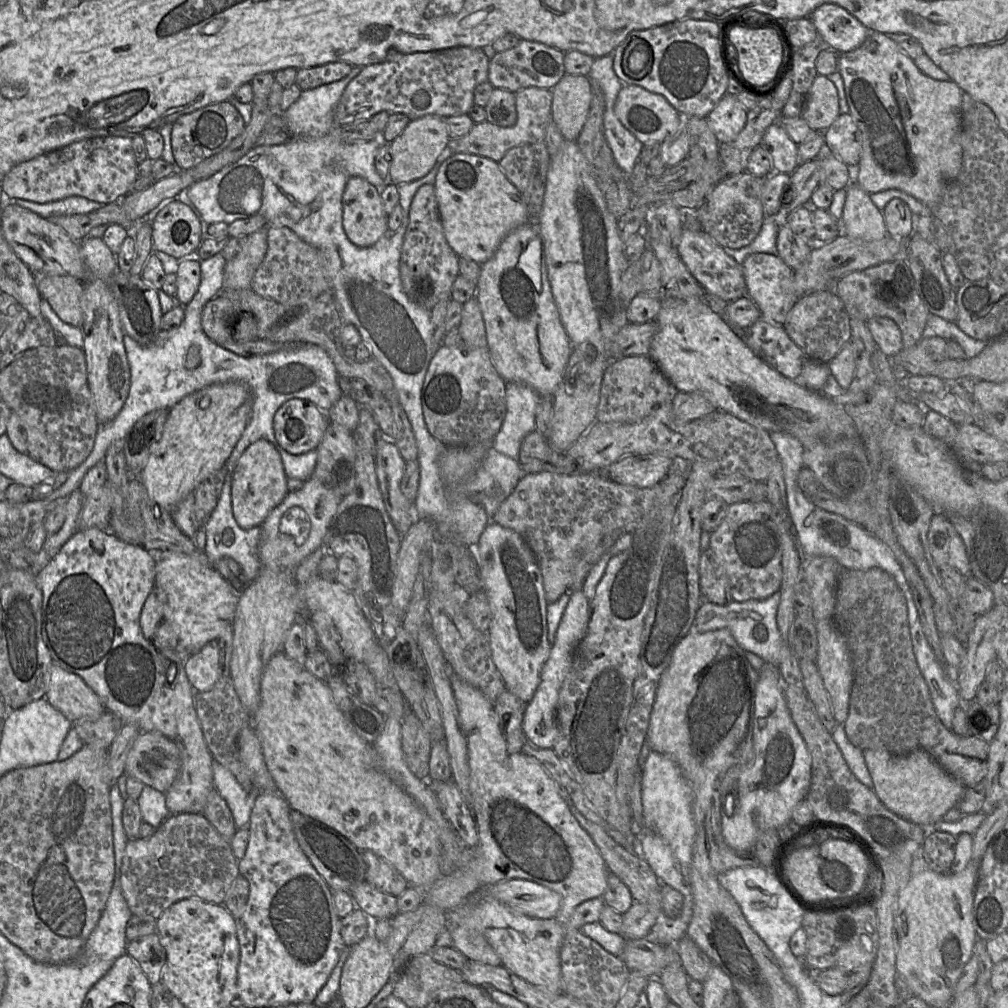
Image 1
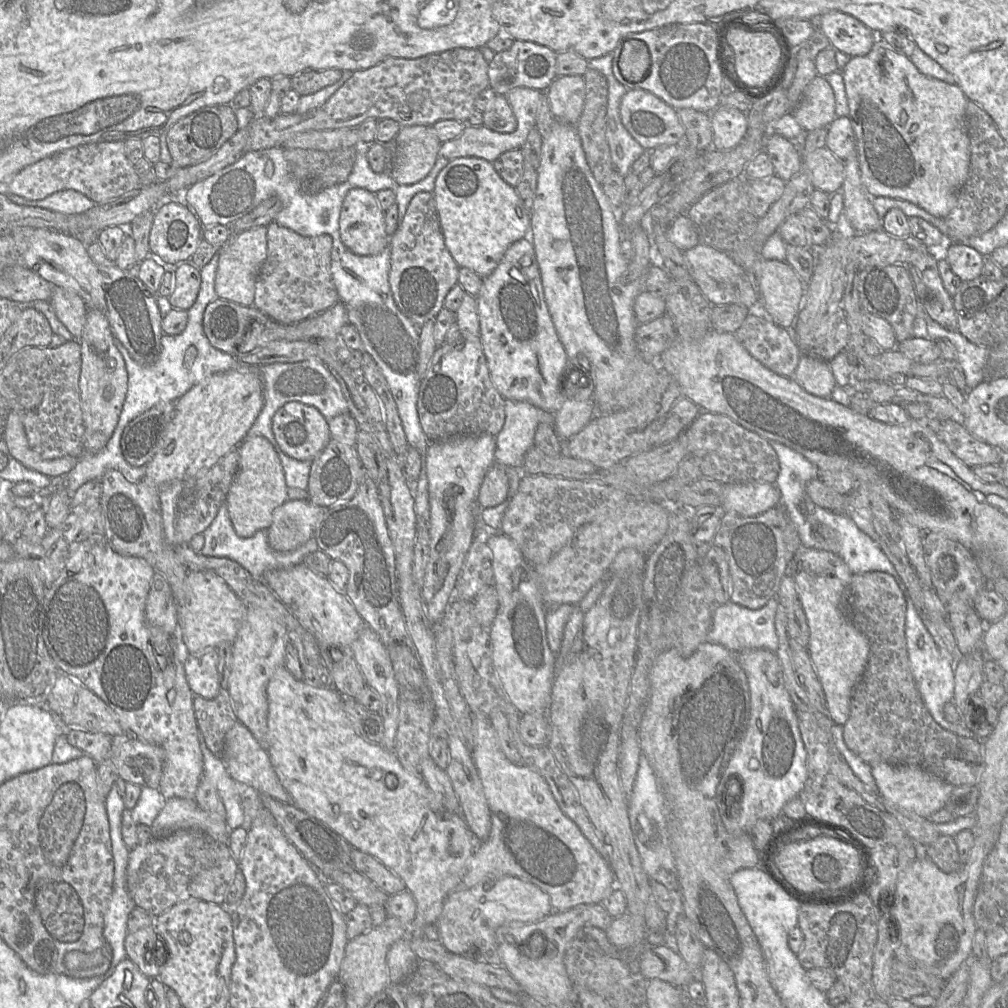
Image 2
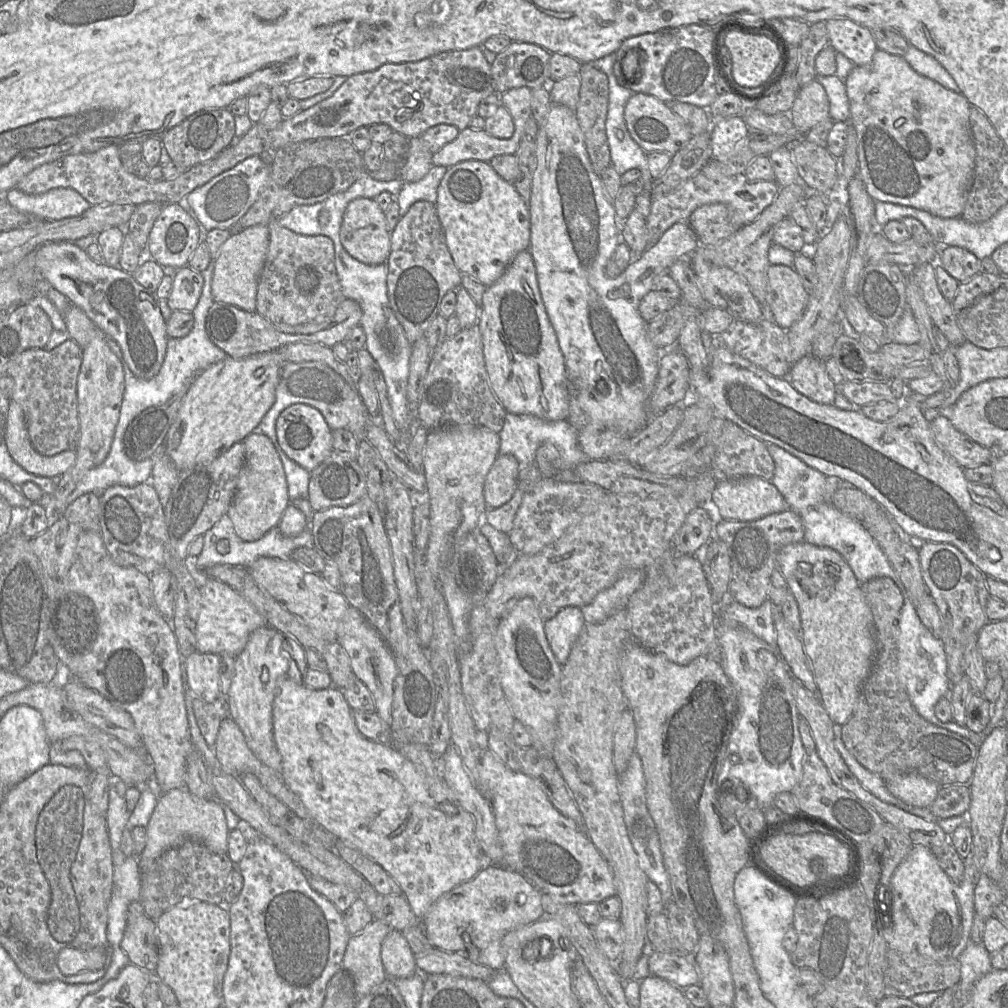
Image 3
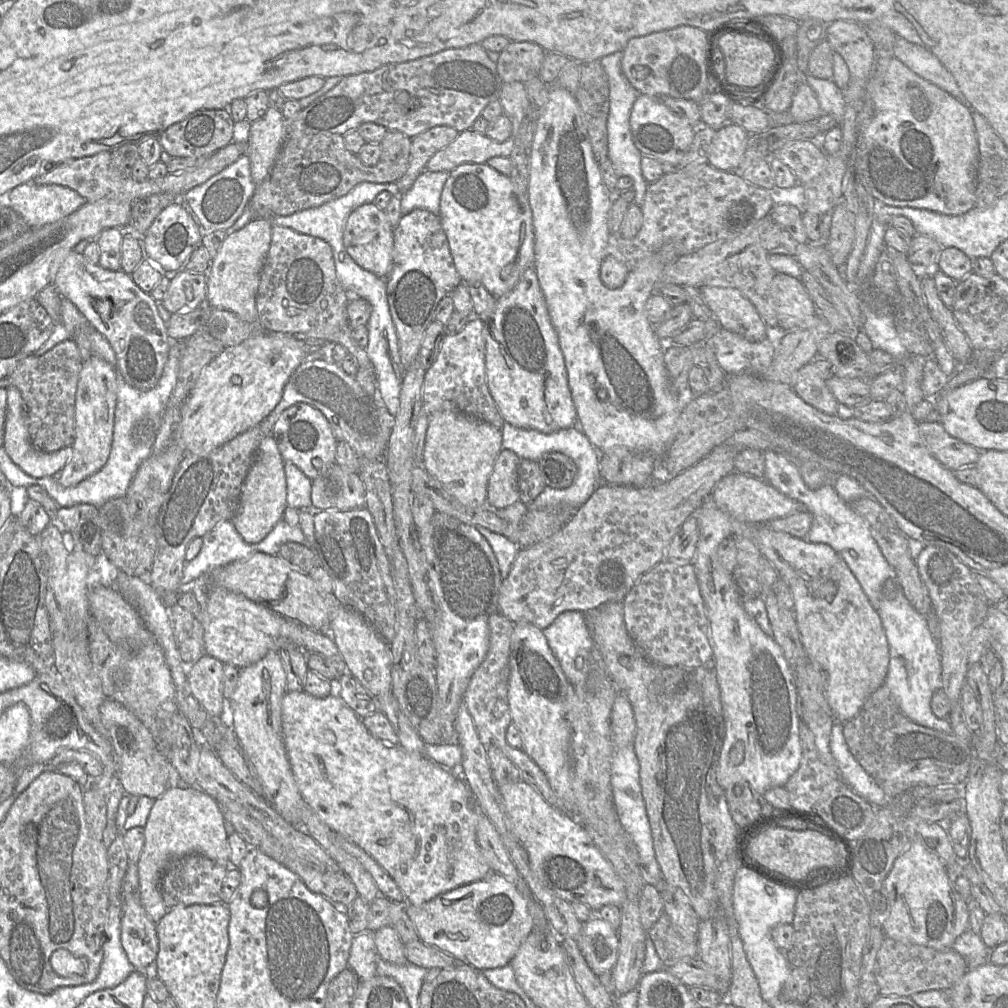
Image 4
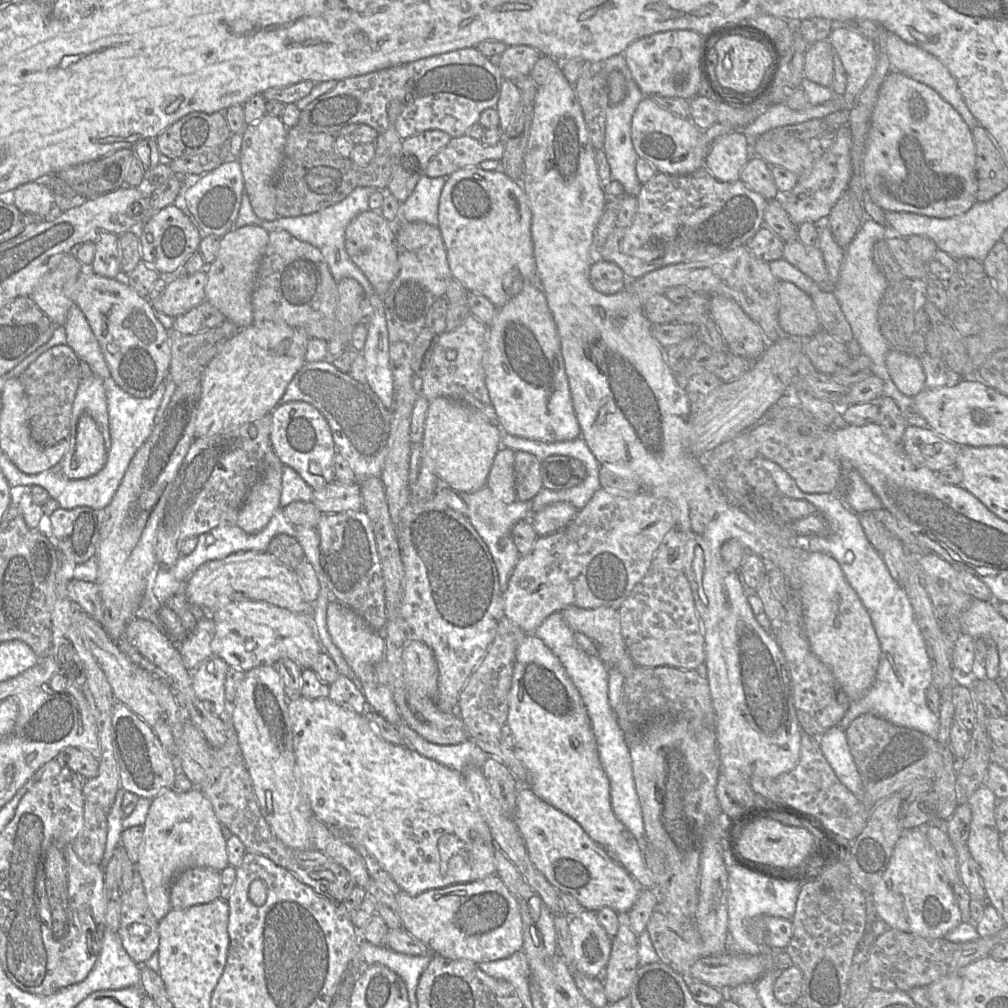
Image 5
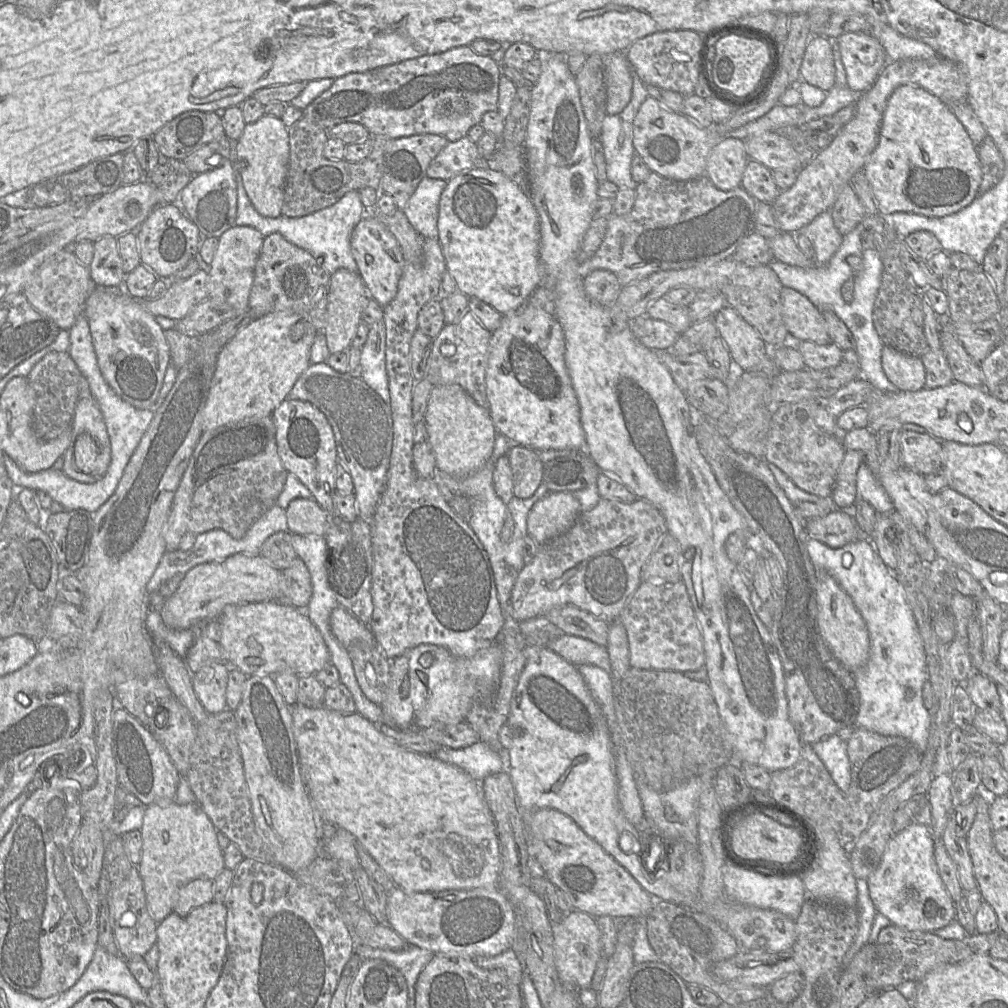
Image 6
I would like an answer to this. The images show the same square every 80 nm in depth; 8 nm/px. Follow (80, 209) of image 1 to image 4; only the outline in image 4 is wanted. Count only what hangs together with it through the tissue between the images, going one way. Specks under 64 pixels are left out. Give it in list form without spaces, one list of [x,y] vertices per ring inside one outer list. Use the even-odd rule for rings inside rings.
[[[33,181],[17,185],[9,191],[10,207],[19,214],[27,227],[53,223],[75,212],[87,201],[76,191],[58,184],[35,184]]]

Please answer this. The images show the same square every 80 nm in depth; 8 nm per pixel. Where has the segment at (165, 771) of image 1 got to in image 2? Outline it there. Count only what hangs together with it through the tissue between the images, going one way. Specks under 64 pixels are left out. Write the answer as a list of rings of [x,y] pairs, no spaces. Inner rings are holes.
[[[133,735],[112,738],[110,758],[119,777],[139,786],[159,788],[163,768],[162,750]]]

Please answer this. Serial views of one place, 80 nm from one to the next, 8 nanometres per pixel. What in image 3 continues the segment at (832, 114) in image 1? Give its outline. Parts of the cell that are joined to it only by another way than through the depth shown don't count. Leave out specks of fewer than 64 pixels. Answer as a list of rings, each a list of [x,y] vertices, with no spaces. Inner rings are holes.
[[[816,79],[800,87],[789,112],[794,127],[805,135],[813,126],[830,118],[827,93]]]

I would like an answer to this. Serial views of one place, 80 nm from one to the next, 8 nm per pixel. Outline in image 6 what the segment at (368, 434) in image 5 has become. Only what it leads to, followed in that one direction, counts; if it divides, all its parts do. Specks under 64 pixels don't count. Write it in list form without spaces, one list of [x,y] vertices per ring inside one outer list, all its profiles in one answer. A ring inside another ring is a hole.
[[[327,363],[311,364],[290,391],[291,400],[308,401],[321,410],[333,428],[338,462],[349,471],[355,485],[358,517],[371,522],[382,499],[394,441],[391,403],[386,403],[363,379],[340,373]]]

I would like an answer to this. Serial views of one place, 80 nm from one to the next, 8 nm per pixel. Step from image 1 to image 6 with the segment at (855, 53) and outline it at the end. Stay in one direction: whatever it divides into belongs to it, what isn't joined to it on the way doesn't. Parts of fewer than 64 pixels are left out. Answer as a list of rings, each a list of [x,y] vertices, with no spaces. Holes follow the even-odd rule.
[[[915,85],[899,86],[889,97],[877,146],[863,171],[881,215],[906,212],[944,217],[957,213],[979,195],[982,181],[977,147],[951,107]]]

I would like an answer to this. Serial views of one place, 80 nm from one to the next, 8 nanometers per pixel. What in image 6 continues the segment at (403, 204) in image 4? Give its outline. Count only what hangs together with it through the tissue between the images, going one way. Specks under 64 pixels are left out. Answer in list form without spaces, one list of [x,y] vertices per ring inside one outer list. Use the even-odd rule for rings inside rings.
[[[425,176],[402,210],[424,239],[439,240],[439,203],[447,182]]]

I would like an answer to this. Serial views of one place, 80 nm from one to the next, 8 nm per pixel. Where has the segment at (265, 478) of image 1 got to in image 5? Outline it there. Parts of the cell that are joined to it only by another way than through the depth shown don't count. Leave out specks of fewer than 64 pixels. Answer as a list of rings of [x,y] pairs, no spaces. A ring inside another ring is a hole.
[[[275,451],[266,455],[263,475],[249,491],[237,517],[236,525],[246,534],[255,535],[261,532],[269,523],[275,511],[281,507],[282,477],[284,464]]]

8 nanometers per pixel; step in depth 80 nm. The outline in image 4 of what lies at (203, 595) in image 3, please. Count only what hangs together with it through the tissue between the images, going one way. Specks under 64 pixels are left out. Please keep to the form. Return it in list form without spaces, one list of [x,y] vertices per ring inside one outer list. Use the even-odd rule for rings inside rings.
[[[210,589],[205,610],[204,646],[205,652],[223,664],[244,668],[261,660],[269,651],[279,650],[285,643],[292,643],[287,637],[287,621],[292,621],[274,612],[268,606],[231,593],[225,589]]]

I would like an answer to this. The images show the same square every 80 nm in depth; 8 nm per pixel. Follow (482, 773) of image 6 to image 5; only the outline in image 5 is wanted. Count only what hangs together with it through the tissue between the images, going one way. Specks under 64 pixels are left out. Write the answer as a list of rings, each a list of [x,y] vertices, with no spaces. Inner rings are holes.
[[[406,723],[395,727],[403,736],[406,747],[458,772],[464,772],[469,767],[483,767],[490,757],[472,739],[456,745],[440,745],[427,741]]]

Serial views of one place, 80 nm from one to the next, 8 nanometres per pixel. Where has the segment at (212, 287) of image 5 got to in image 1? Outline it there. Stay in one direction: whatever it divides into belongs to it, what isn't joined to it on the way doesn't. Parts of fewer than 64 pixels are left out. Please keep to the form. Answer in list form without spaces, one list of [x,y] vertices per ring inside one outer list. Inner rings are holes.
[[[260,229],[242,240],[238,253],[226,261],[223,289],[251,288],[255,271],[263,261],[267,251],[267,230]]]

